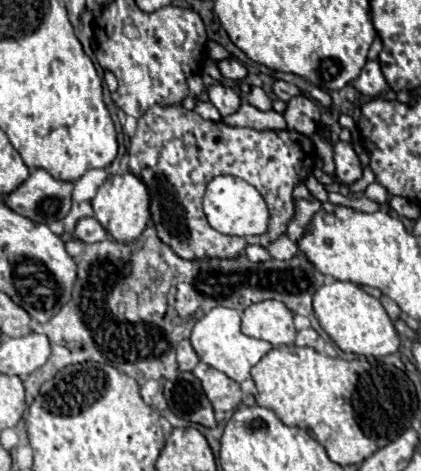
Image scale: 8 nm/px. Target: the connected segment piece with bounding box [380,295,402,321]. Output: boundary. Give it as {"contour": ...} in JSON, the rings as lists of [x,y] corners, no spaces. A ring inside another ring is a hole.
{"contour":[[[382,295],[380,297],[382,299],[382,305],[384,305],[384,309],[386,309],[386,313],[390,315],[390,319],[392,321],[396,321],[396,319],[400,319],[402,317],[402,311],[400,311],[400,307],[390,299],[390,297],[386,297],[386,295]]]}

